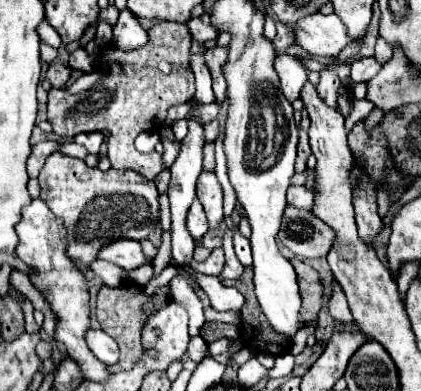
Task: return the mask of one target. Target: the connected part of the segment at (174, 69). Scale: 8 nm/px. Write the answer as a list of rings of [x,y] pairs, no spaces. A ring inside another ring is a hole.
[[[159,23],[149,29],[149,43],[135,49],[135,51],[119,51],[119,49],[109,49],[107,53],[101,55],[101,63],[107,69],[107,77],[103,81],[95,83],[89,91],[83,93],[69,93],[67,89],[51,89],[49,91],[49,103],[47,103],[47,119],[53,125],[53,131],[61,133],[63,137],[73,139],[77,133],[83,131],[111,131],[111,146],[108,150],[108,158],[115,169],[131,169],[147,179],[155,179],[163,169],[163,157],[155,150],[150,153],[139,153],[135,149],[135,137],[143,131],[153,131],[157,129],[167,115],[167,109],[171,105],[179,105],[189,101],[195,95],[195,79],[193,71],[189,67],[189,49],[191,49],[191,33],[187,25],[183,23]]]

